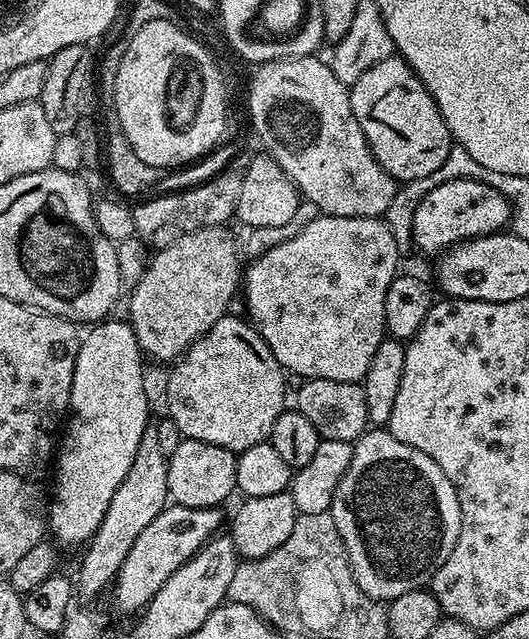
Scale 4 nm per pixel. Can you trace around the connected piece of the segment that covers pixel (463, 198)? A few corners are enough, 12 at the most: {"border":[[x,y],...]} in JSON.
{"border":[[454,178],[417,204],[416,251],[438,255],[502,231],[497,188]]}

